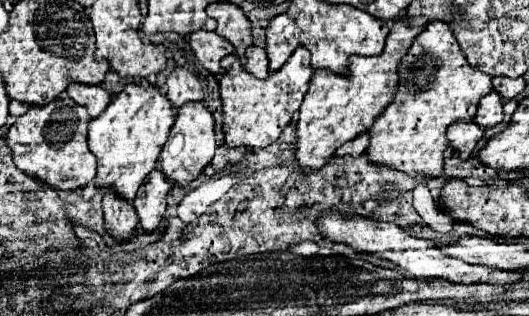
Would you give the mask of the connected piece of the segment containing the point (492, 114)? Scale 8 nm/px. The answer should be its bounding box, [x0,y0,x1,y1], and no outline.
[474,93,502,129]

